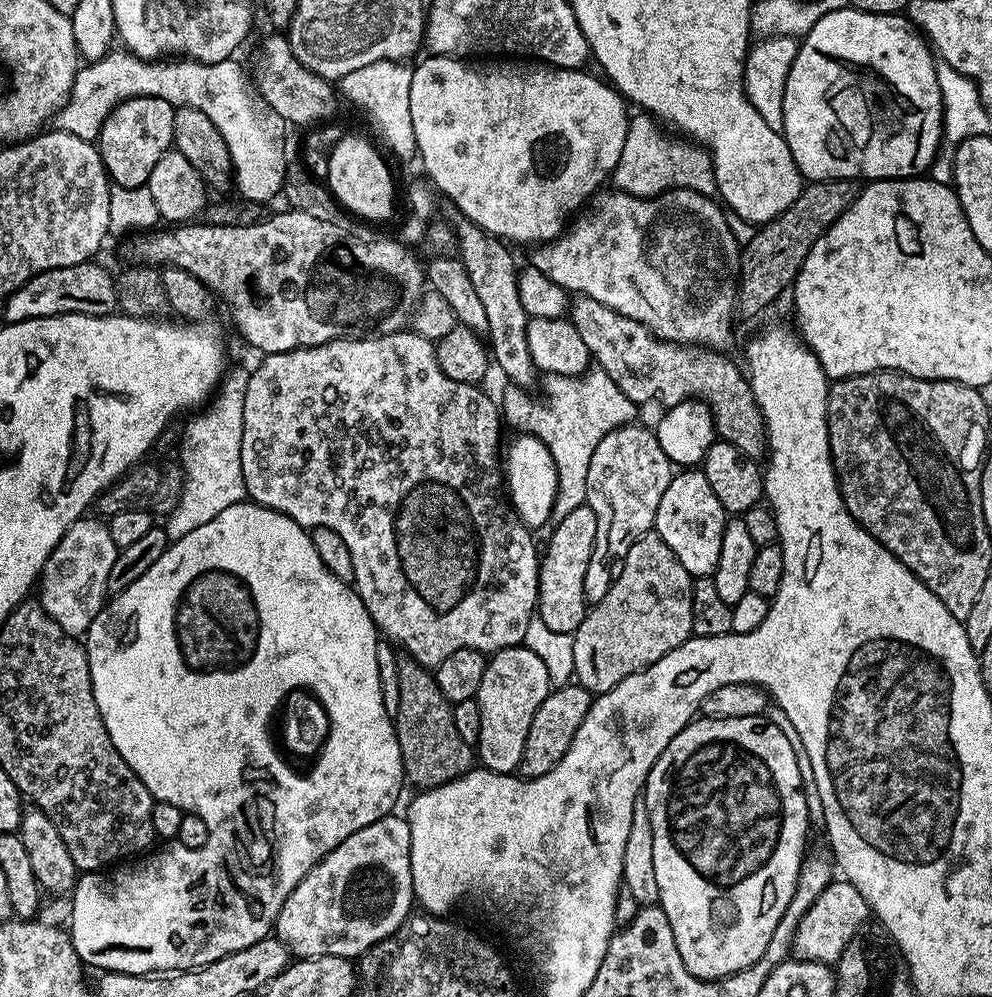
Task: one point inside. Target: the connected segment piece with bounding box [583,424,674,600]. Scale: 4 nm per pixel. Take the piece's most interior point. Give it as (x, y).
(629, 471)

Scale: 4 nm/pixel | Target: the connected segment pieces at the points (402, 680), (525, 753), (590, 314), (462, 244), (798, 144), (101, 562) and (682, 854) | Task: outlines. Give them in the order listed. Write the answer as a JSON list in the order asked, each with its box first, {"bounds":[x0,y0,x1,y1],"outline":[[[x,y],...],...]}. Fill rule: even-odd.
[{"bounds":[394,658,474,790],"outline":[[[411,658],[398,659],[398,710],[394,713],[396,741],[402,754],[407,783],[427,790],[467,772],[474,764],[473,749],[454,730],[452,705],[442,694],[436,677]]]},{"bounds":[518,682,593,778],"outline":[[[575,682],[564,687],[553,687],[549,691],[542,706],[538,706],[534,714],[534,722],[530,722],[530,734],[526,734],[526,746],[522,746],[522,758],[518,769],[521,777],[531,778],[546,774],[564,757],[578,726],[582,726],[582,718],[586,718],[593,699],[593,693]]]},{"bounds":[568,295,756,447],"outline":[[[577,295],[569,305],[568,318],[578,330],[578,334],[585,342],[589,355],[603,369],[627,398],[638,406],[644,402],[654,399],[657,395],[669,408],[684,400],[700,399],[706,403],[712,411],[714,429],[717,437],[728,443],[741,447],[744,440],[744,424],[750,424],[756,420],[756,412],[751,403],[744,404],[746,400],[746,389],[749,387],[749,379],[742,376],[739,368],[722,353],[715,349],[701,348],[684,344],[670,343],[668,340],[657,338],[644,324],[636,319],[626,318],[609,307],[603,306],[600,302],[594,301],[589,296]]]},{"bounds":[452,212,538,388],"outline":[[[459,212],[452,220],[458,240],[459,253],[462,253],[461,264],[470,276],[470,282],[477,291],[478,298],[485,307],[487,320],[488,346],[493,363],[498,364],[503,374],[513,385],[530,388],[538,377],[538,369],[530,356],[529,343],[526,341],[526,330],[530,317],[518,298],[518,266],[514,264],[509,247],[500,239],[487,235],[483,228],[477,227],[471,220]],[[464,252],[464,256],[463,256]],[[491,338],[491,340],[490,340]]]},{"bounds":[782,6,944,182],"outline":[[[851,6],[836,8],[828,12],[809,32],[804,33],[799,41],[797,56],[789,67],[789,74],[785,82],[785,94],[782,98],[782,114],[784,115],[784,128],[782,135],[784,141],[790,146],[790,154],[798,166],[801,177],[805,181],[817,180],[855,180],[871,182],[873,180],[903,180],[916,178],[924,172],[936,160],[936,151],[942,145],[942,133],[944,130],[944,103],[942,102],[942,90],[938,86],[937,57],[930,47],[927,39],[919,28],[912,23],[907,15],[883,16],[882,14],[870,14],[860,12]]]},{"bounds":[38,519,118,634],"outline":[[[88,519],[75,520],[64,531],[58,546],[54,546],[54,550],[49,554],[44,571],[38,580],[40,607],[68,634],[87,633],[94,615],[92,602],[98,592],[103,590],[104,583],[113,579],[112,571],[118,555],[116,543],[107,523],[103,519],[101,521]]]},{"bounds":[642,715,808,981],"outline":[[[767,715],[739,716],[738,718],[703,718],[693,719],[691,724],[683,725],[680,733],[662,750],[658,762],[648,775],[642,789],[642,803],[648,811],[650,826],[653,828],[653,858],[654,873],[658,882],[660,895],[658,907],[666,914],[670,922],[670,930],[674,934],[678,954],[690,974],[700,980],[719,981],[726,976],[734,975],[738,971],[754,967],[762,958],[786,906],[796,889],[800,864],[804,861],[808,840],[808,800],[800,787],[806,784],[806,776],[800,773],[802,760],[798,755],[797,745],[793,737],[783,727],[771,724]]]}]

